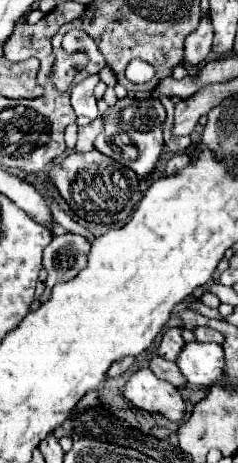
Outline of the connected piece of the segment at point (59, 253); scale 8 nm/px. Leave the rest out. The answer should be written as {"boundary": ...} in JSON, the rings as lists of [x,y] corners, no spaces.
{"boundary":[[[66,233],[60,237],[54,237],[52,243],[44,249],[44,267],[48,271],[46,291],[42,295],[42,303],[50,297],[50,291],[56,283],[68,281],[76,277],[88,263],[90,243],[82,235]]]}

